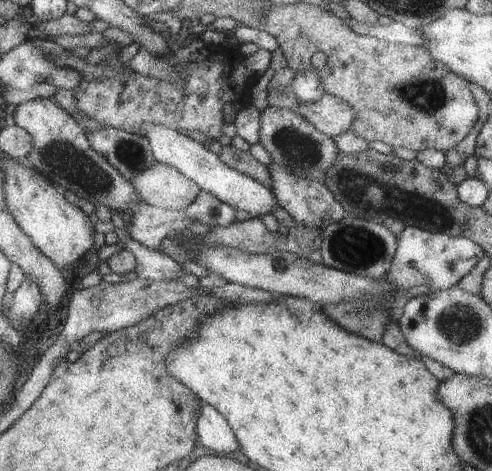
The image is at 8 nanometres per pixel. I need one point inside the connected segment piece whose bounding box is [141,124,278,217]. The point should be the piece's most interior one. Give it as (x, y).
(188, 156)

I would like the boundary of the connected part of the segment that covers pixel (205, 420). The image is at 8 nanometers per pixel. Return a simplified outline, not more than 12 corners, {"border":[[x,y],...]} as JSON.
{"border":[[199,402],[197,440],[213,452],[240,450],[226,420]]}

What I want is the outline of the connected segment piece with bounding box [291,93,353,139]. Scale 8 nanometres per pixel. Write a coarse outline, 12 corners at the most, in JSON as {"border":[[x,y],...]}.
{"border":[[325,93],[297,112],[332,139],[353,122],[351,106]]}

